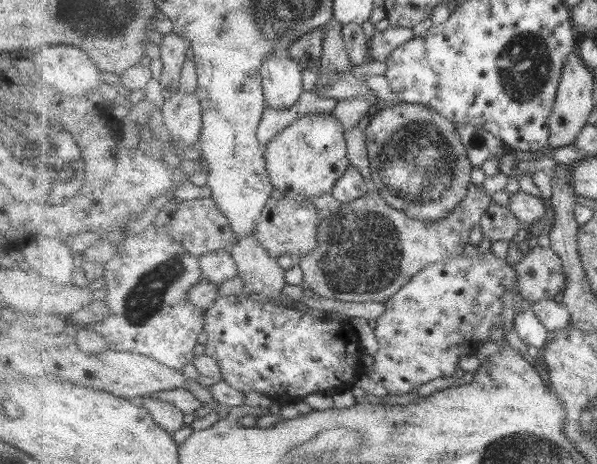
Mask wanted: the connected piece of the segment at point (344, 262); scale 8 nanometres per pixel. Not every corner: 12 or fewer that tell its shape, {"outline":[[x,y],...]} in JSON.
{"outline":[[375,189],[318,226],[297,259],[315,296],[386,305],[458,259],[493,204],[411,218]]}

